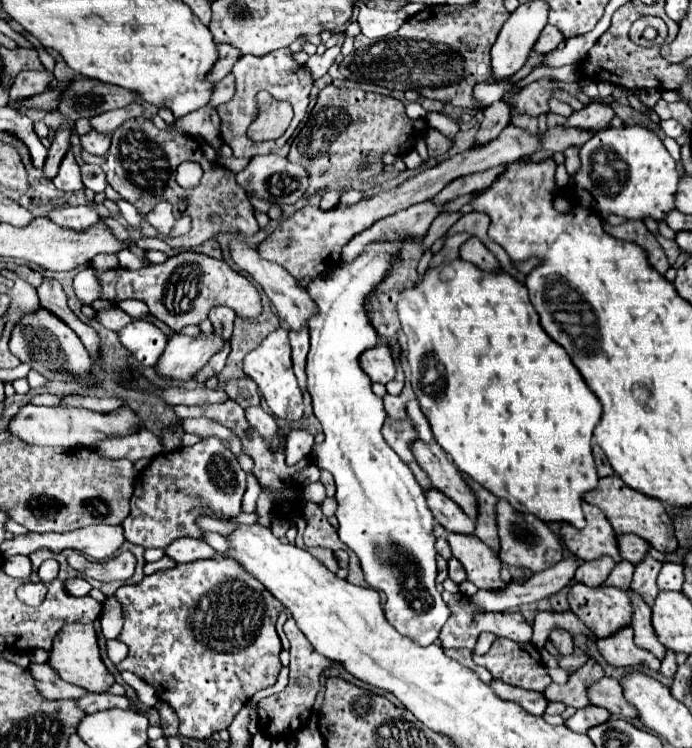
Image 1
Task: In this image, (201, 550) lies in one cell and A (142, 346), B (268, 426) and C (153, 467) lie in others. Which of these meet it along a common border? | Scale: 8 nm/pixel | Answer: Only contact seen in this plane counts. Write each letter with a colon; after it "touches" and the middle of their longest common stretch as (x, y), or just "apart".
A: apart
B: apart
C: touches (183, 537)

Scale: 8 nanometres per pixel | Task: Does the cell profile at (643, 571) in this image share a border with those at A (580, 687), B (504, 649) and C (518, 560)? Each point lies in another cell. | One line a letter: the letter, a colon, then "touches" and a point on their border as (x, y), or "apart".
A: apart
B: apart
C: apart

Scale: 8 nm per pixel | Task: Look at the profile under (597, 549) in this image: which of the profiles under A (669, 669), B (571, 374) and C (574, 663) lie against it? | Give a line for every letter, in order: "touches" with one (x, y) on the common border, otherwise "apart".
A: apart
B: touches (584, 519)
C: apart

